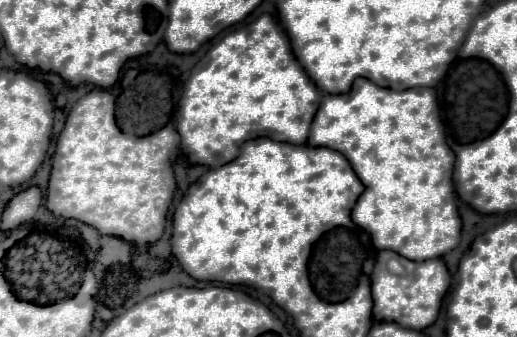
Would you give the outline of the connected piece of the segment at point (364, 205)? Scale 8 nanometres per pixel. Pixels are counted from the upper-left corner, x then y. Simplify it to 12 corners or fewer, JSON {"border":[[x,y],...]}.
{"border":[[432,88],[328,94],[308,144],[366,190],[352,220],[410,260],[462,230]]}

